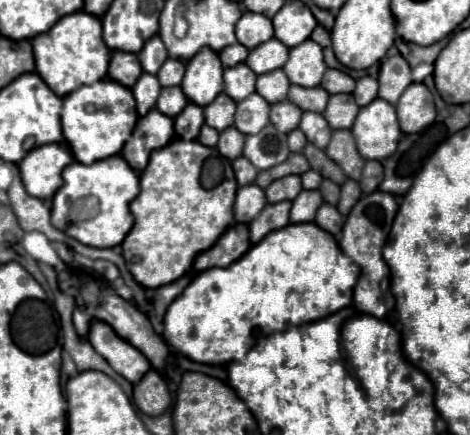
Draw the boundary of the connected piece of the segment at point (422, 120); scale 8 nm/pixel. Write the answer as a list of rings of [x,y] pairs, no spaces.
[[[411,83],[395,105],[403,133],[419,133],[435,121],[433,95],[423,83]]]

